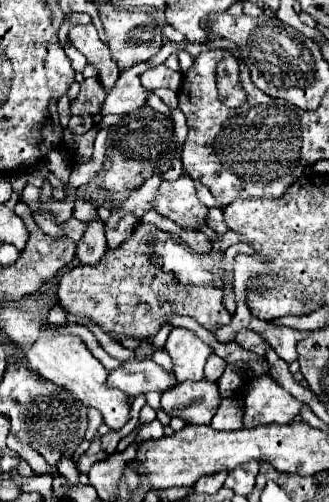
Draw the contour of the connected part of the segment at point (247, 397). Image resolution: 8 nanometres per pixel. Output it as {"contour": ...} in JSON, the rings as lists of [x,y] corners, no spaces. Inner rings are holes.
{"contour":[[[269,374],[245,378],[239,388],[239,396],[245,404],[245,428],[255,428],[261,424],[289,424],[305,406],[305,402],[299,402]]]}

